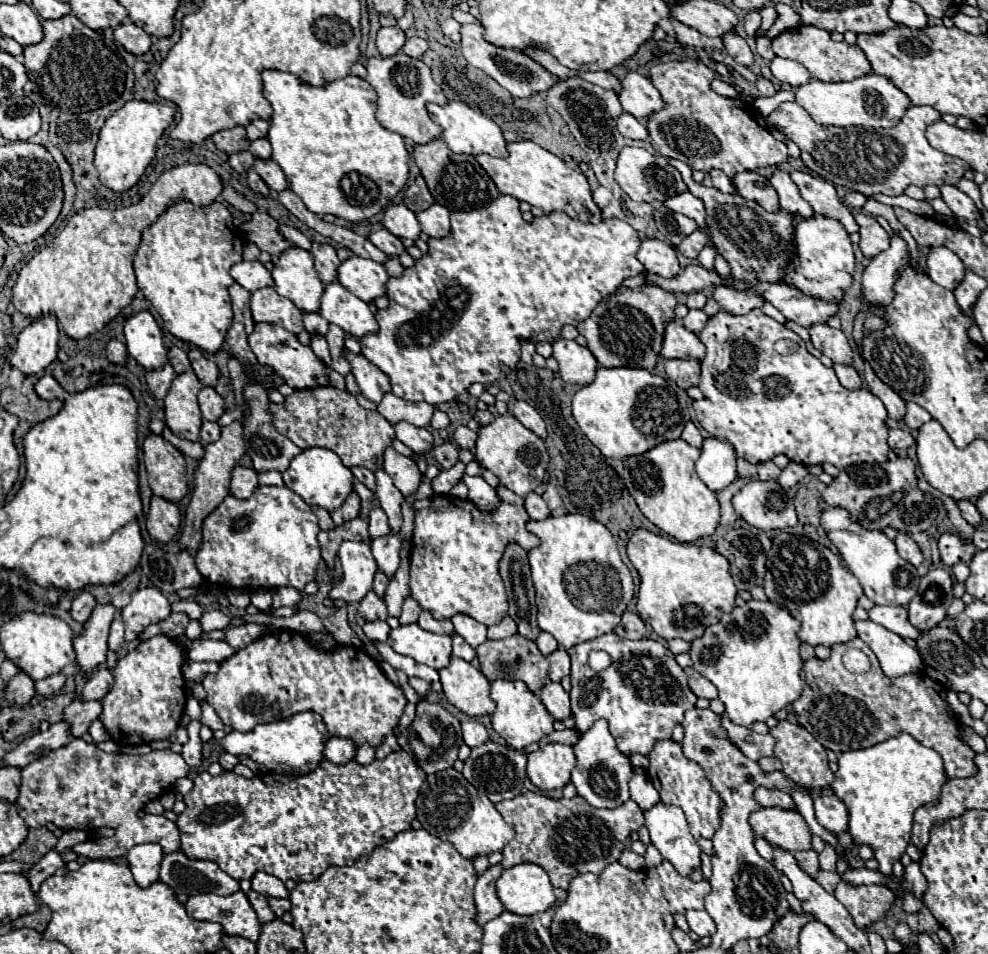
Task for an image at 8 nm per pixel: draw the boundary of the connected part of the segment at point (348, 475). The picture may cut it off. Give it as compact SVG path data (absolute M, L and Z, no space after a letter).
M306 448L302 450L302 454L298 454L286 472L282 472L284 484L286 488L290 488L292 492L296 492L306 504L310 506L320 506L326 508L328 512L338 510L344 500L348 498L348 494L352 492L352 472L342 464L342 460L338 458L338 454L334 454L332 450L326 448Z

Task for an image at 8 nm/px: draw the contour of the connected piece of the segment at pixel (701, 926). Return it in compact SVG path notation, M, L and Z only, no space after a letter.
M688 910L686 920L688 920L690 930L696 932L700 938L702 936L712 936L712 932L716 932L716 924L706 910Z

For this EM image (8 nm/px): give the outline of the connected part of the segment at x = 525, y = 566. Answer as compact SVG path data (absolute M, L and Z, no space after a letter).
M510 544L500 560L500 576L508 594L508 616L516 622L518 634L536 640L540 628L536 624L536 602L534 602L534 586L530 578L528 552L524 552L518 544Z

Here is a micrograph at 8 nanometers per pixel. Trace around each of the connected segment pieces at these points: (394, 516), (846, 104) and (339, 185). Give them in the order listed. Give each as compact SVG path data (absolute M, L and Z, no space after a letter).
M384 470L376 472L376 484L378 484L376 486L376 496L380 500L380 508L386 512L392 532L398 532L400 526L402 526L402 510L400 510L400 506L404 502L404 496L394 486L392 478Z
M876 74L860 76L850 82L812 80L798 88L796 102L812 116L814 122L838 127L892 128L902 120L904 112L910 108L908 96L902 90L898 90L888 78Z
M266 70L262 74L262 80L264 98L274 110L268 132L268 140L272 144L272 160L278 162L290 182L290 190L302 198L310 212L318 216L332 214L348 222L364 222L382 212L388 202L396 198L396 194L408 182L410 154L404 146L404 138L396 132L380 128L378 120L374 118L376 92L366 80L358 76L346 76L318 88L278 70Z

